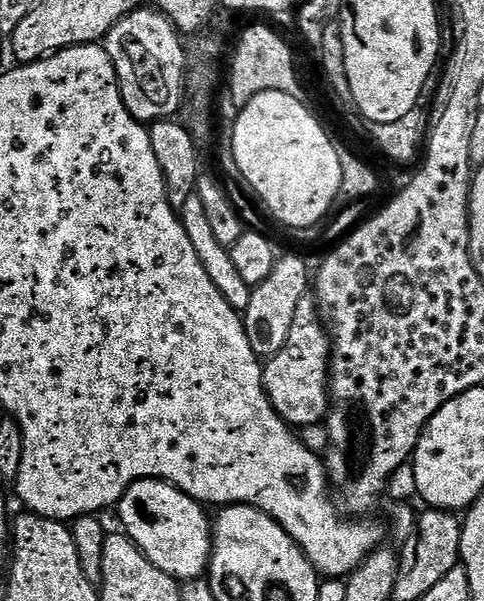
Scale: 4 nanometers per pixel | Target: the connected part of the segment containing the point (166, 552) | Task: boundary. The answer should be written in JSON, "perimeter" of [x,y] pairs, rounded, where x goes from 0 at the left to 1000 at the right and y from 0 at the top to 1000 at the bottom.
{"perimeter":[[[331,799],[281,802],[250,829],[246,850],[256,887],[345,958],[376,970],[413,963],[440,925],[440,879],[426,844],[364,809]]]}

